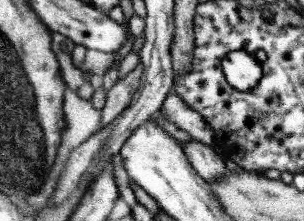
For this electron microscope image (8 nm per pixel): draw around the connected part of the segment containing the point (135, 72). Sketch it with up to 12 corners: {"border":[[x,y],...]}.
{"border":[[144,66],[119,78],[106,92],[99,129],[119,116],[141,82]]}

